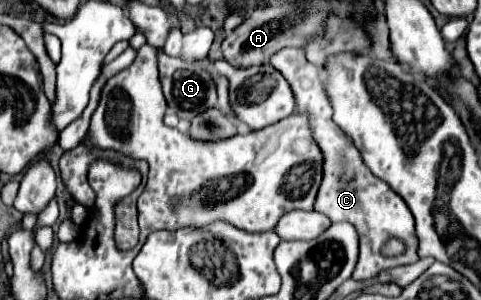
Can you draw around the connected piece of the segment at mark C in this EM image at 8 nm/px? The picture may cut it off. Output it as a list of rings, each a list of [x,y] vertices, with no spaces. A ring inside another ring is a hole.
[[[302,47],[280,49],[278,53],[272,55],[270,63],[288,79],[296,95],[296,103],[298,103],[296,111],[308,113],[312,123],[312,133],[316,135],[316,143],[320,143],[320,151],[324,151],[324,179],[322,179],[320,197],[316,197],[314,209],[328,215],[334,223],[350,221],[356,227],[356,231],[360,231],[360,259],[352,277],[370,279],[382,269],[414,263],[418,259],[416,255],[418,235],[416,235],[414,215],[406,205],[406,201],[398,193],[394,193],[388,183],[380,181],[376,175],[368,171],[352,139],[332,121],[332,107],[328,103],[326,91],[320,81],[322,79],[320,69],[306,59],[306,53],[302,51]],[[390,237],[398,237],[404,245],[408,245],[408,257],[382,257],[382,245]]]

